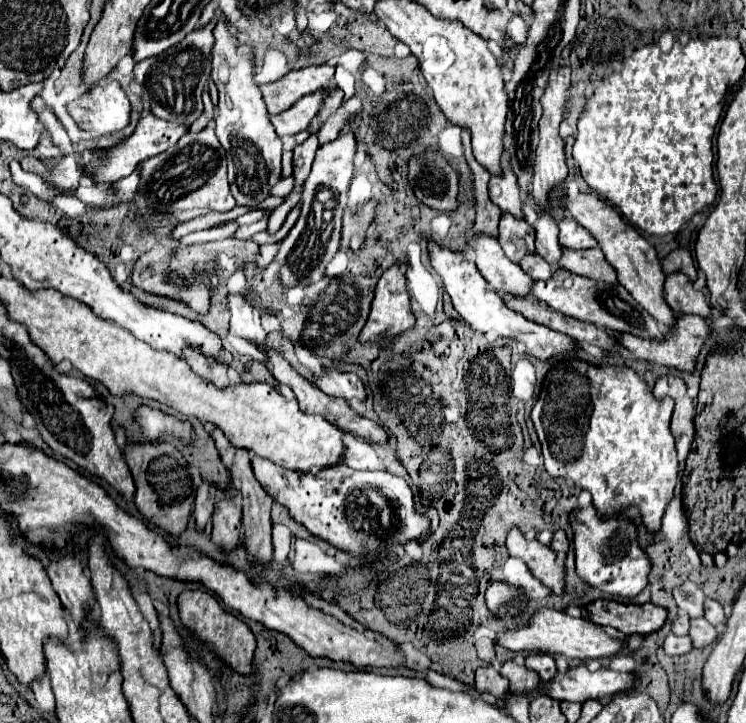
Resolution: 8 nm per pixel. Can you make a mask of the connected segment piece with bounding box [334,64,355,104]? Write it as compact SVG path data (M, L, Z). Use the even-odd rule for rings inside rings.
M342 65L336 66L334 81L344 92L342 104L352 98L355 94L355 77L346 71Z

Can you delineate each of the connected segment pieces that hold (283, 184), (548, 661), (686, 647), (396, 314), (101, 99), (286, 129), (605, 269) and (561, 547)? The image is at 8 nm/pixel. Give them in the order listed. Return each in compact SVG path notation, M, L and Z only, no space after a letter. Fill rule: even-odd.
M287 177L287 179L282 179L272 187L271 195L285 197L291 192L293 185L294 177Z
M529 653L525 665L529 669L537 671L541 681L551 681L555 677L555 673L557 673L555 661L553 661L553 657L549 653Z
M669 633L663 641L663 651L667 655L683 655L683 653L689 653L693 649L691 645L691 639L685 635L685 637L677 637L673 633Z
M393 265L383 273L377 283L375 299L371 305L369 319L359 335L359 339L373 343L387 343L395 335L411 329L415 325L405 277L399 265Z
M107 77L93 85L89 95L83 93L77 101L73 101L67 111L81 129L101 137L129 125L131 103L121 85Z
M325 91L305 95L305 99L299 99L293 107L289 107L289 111L271 115L269 119L271 119L277 135L285 137L285 135L295 135L295 133L307 129L311 119L317 115L317 111L323 103L323 97L325 97Z
M563 247L561 267L567 271L573 271L577 275L589 277L589 279L617 283L615 269L607 263L601 247L593 247L589 251L573 251L573 249Z
M557 529L555 533L553 533L553 541L551 541L551 549L553 551L567 551L569 549L569 541L567 541L567 535L565 535L565 531L561 531L561 529Z

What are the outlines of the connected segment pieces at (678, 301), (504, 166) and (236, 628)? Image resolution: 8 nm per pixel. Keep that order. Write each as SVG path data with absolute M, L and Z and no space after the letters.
M665 275L665 301L675 313L695 313L701 317L711 317L707 297L693 287L693 281L687 275Z
M507 157L501 159L501 175L491 175L489 197L501 211L507 211L517 219L523 217L521 191L519 191L519 185L517 185L517 177L513 175L513 171L509 167Z
M183 591L179 597L179 615L181 615L181 623L185 627L191 627L201 641L209 643L211 649L223 661L227 661L237 673L247 675L251 671L249 667L251 667L253 653L255 653L255 637L243 621L223 611L221 605L215 601L215 597L211 597L205 591Z

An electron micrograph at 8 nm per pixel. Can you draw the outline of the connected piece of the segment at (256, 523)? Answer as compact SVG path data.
M213 429L213 439L215 439L215 445L219 449L219 455L221 455L221 461L225 463L225 467L229 469L229 461L231 461L231 477L237 477L237 487L241 491L241 497L243 497L243 525L245 525L245 545L247 545L247 551L253 559L259 559L261 563L269 563L271 557L273 557L273 545L271 545L271 517L269 517L269 511L271 511L271 503L273 499L265 493L265 489L261 487L261 483L255 479L253 475L253 467L251 467L251 453L247 449L241 449L241 447L235 447L229 443L229 439L225 439L223 431L219 429Z

